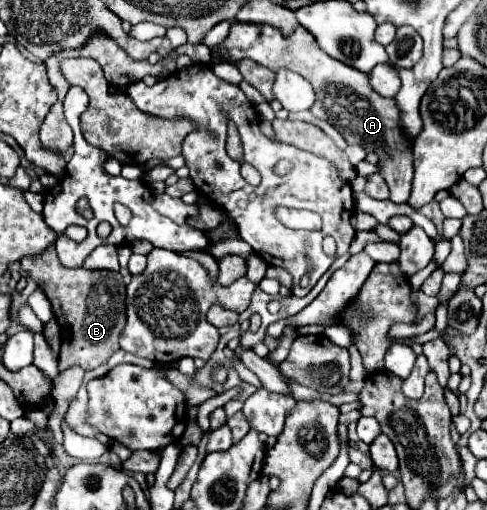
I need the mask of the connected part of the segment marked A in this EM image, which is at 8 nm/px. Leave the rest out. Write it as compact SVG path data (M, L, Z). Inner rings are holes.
M232 22L226 40L212 50L212 62L238 62L244 58L250 58L256 64L262 64L274 72L286 68L304 76L314 86L316 98L320 98L320 106L324 104L324 110L318 110L320 114L324 114L324 120L328 120L346 138L348 144L360 144L366 152L378 154L378 168L390 188L390 200L396 204L408 202L414 172L412 146L400 130L400 112L394 98L384 98L376 94L368 86L368 76L364 72L330 58L324 50L320 50L316 38L312 38L312 34L300 24L292 34L284 36L280 34L280 28L268 24Z

